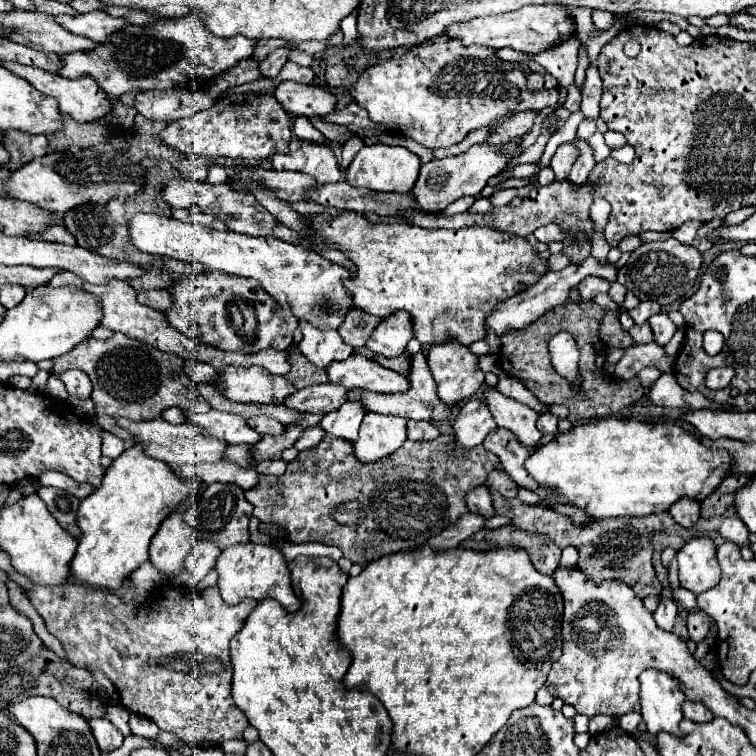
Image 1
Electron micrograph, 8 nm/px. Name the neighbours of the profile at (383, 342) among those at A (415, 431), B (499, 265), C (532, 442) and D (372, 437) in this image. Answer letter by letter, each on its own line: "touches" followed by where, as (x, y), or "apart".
A: apart
B: touches (406, 312)
C: apart
D: apart

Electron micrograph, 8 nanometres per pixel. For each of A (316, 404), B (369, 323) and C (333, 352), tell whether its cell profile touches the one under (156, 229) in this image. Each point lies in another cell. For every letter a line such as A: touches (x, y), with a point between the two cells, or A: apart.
A: apart
B: touches (344, 318)
C: touches (316, 327)

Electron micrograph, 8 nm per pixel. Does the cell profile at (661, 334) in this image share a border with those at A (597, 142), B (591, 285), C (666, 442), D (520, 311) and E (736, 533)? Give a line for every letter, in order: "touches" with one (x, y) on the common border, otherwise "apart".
A: apart
B: apart
C: apart
D: apart
E: apart

